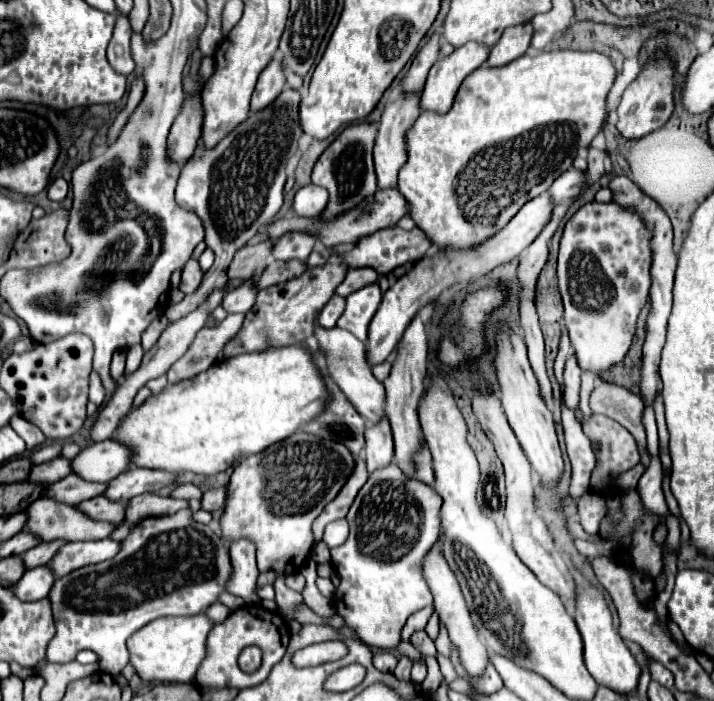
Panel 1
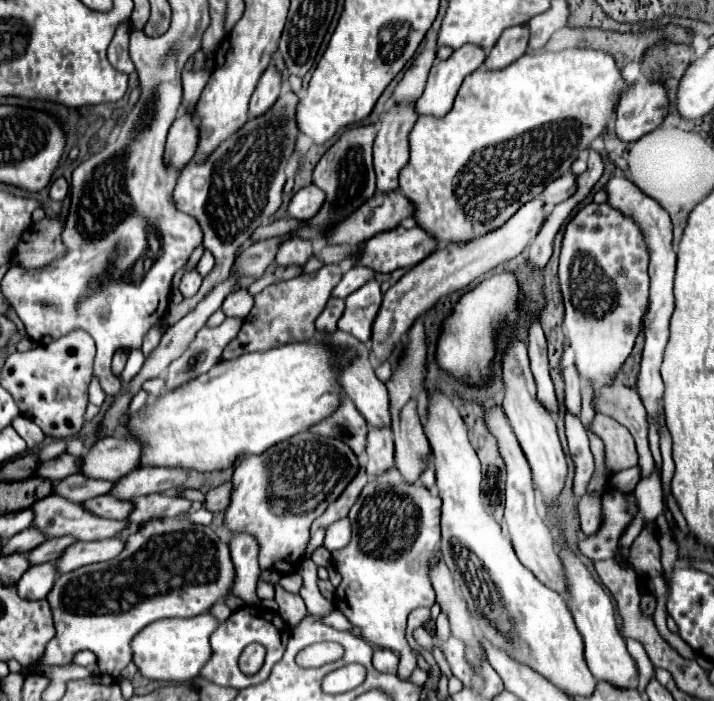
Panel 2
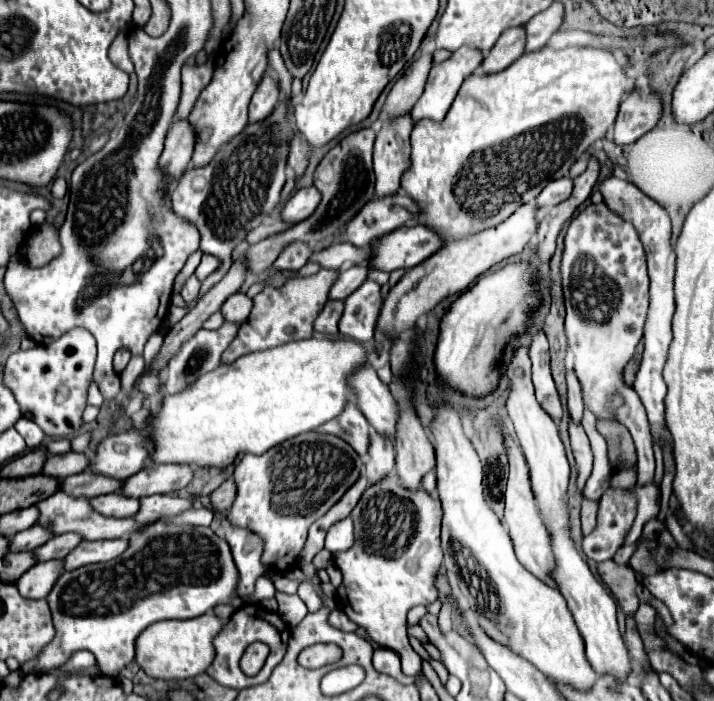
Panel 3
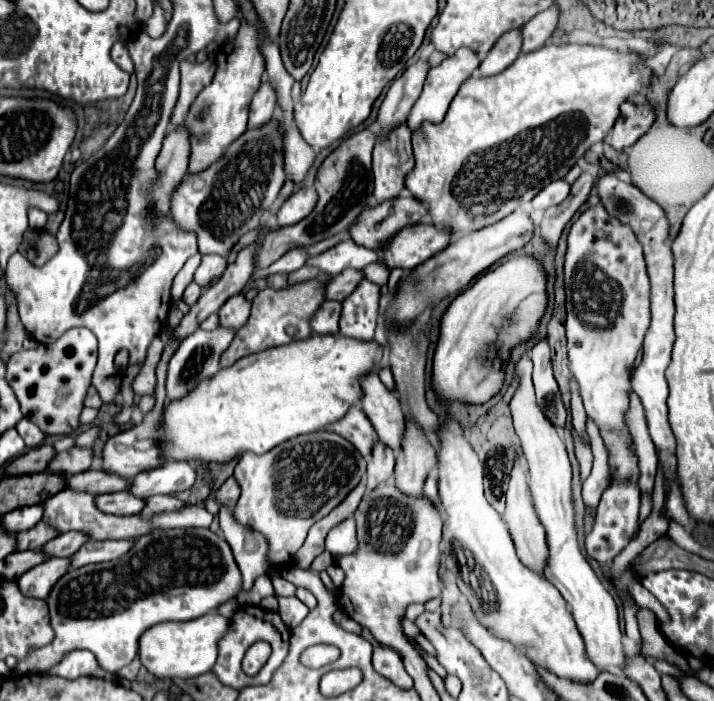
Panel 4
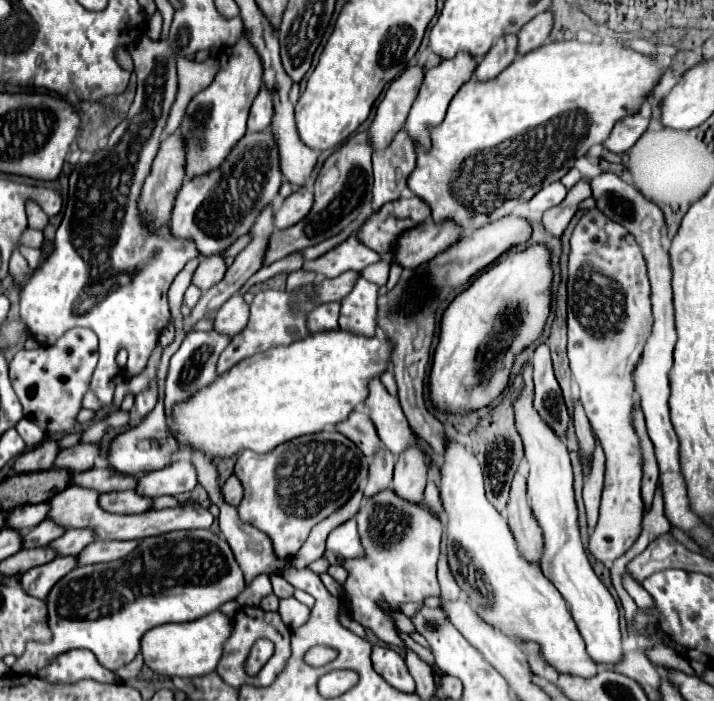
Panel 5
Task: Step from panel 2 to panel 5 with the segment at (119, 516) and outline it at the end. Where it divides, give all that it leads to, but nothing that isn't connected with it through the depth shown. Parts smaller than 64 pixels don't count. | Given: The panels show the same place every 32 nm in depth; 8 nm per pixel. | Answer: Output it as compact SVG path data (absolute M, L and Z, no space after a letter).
M124 490L124 492L108 492L100 494L100 508L112 514L136 514L136 512L146 512L150 508L152 500L146 496L136 494L134 490Z

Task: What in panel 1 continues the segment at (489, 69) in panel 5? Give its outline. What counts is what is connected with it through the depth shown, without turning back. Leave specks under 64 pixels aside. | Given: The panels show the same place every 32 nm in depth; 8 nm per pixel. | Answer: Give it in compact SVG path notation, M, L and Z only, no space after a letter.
M530 22L508 28L502 34L500 42L490 50L486 64L496 68L496 66L504 66L504 64L520 58L522 54L526 54L530 40L532 40L532 24Z

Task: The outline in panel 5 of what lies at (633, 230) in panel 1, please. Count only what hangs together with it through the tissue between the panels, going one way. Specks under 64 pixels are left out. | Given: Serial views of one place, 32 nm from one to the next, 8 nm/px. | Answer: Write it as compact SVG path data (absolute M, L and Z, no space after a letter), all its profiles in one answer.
M598 208L586 210L584 216L572 230L570 236L570 256L568 256L568 319L567 356L569 367L578 384L578 396L586 410L586 416L596 430L602 448L606 452L606 486L600 502L600 516L594 532L588 538L588 552L606 566L606 560L616 560L622 556L640 536L642 524L642 456L638 446L638 436L632 428L634 410L634 368L640 362L642 348L652 330L652 310L650 310L650 284L646 274L646 262L634 236L608 216L602 216Z

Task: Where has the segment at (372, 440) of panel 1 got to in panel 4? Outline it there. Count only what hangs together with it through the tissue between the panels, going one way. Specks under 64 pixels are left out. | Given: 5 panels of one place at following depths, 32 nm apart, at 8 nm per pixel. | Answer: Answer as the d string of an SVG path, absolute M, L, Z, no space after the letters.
M376 438L376 444L372 448L372 460L368 462L368 490L374 490L378 484L386 482L392 476L394 458L396 452L392 452L392 448L388 448L386 444L380 444L380 440Z

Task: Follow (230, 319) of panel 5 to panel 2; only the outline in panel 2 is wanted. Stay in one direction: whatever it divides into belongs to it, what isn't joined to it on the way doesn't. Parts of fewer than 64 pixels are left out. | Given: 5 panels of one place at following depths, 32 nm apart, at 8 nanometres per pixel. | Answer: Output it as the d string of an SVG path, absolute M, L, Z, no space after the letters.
M238 288L236 292L232 292L232 296L224 298L222 310L226 316L246 318L248 312L252 310L252 304L254 304L254 296L248 292L248 288Z

